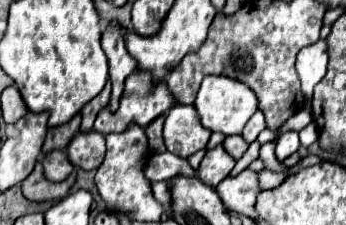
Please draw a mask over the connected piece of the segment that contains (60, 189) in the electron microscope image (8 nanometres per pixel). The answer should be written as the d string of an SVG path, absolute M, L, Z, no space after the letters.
M37 163L33 173L21 183L21 191L29 201L51 201L51 199L63 199L67 197L71 185L75 181L75 173L73 177L69 177L67 181L61 183L51 183L45 179L43 175L43 167Z

